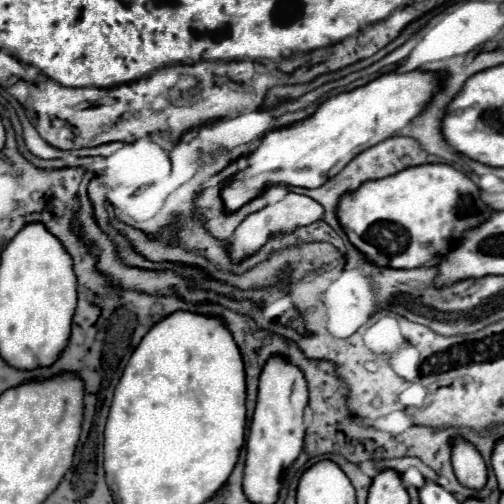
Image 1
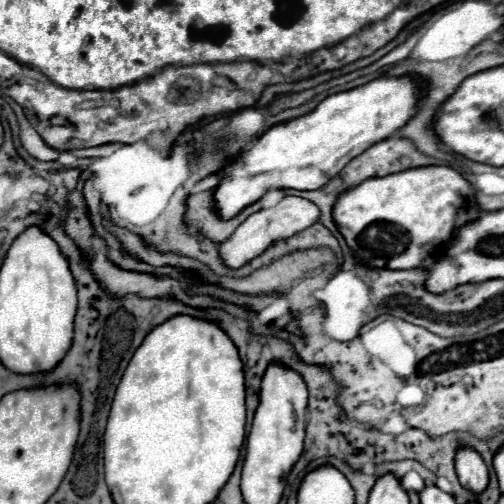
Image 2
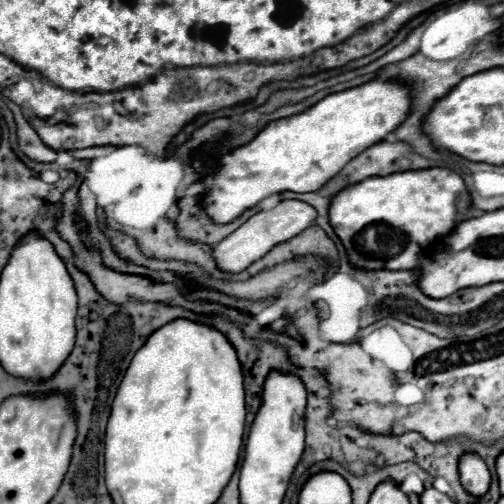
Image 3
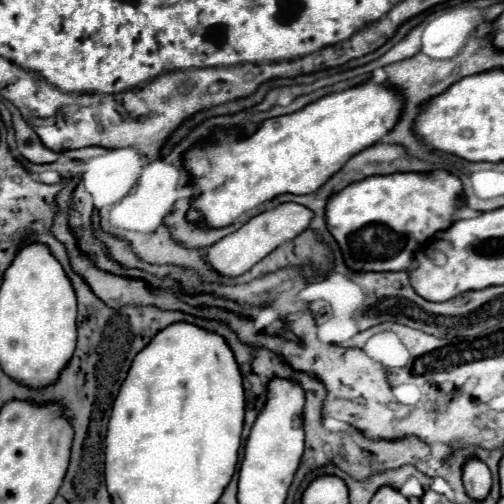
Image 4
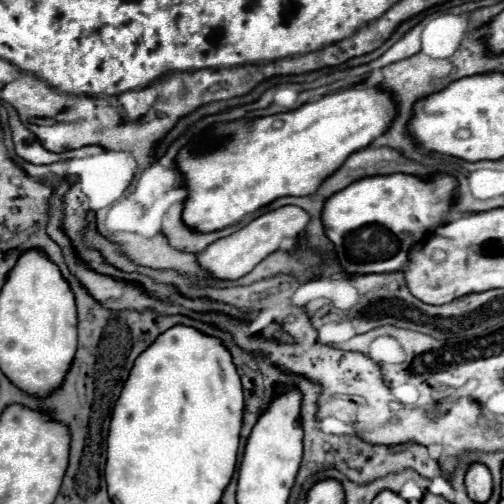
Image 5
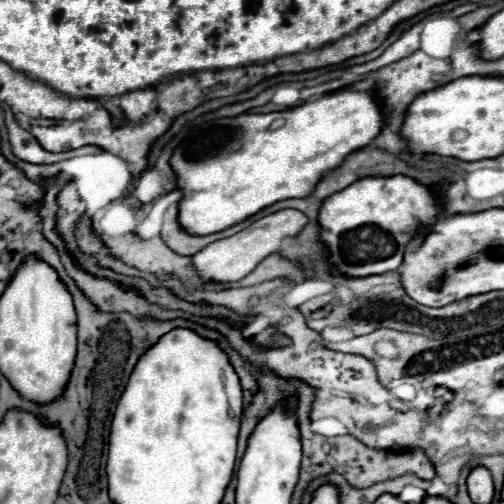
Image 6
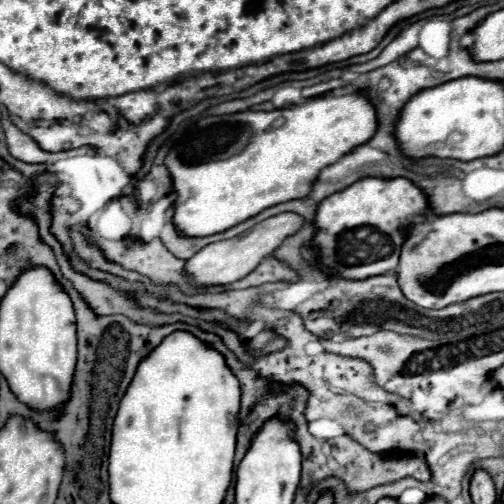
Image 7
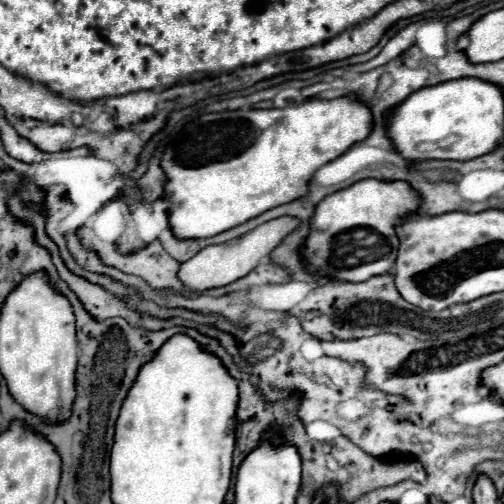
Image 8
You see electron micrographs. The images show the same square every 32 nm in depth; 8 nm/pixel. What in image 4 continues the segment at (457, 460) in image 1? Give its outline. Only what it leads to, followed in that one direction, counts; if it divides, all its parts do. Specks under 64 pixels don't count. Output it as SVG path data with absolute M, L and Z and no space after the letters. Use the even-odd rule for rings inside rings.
M468 460L464 464L464 488L470 498L474 500L484 500L490 494L492 488L492 476L490 470L484 462L480 460Z

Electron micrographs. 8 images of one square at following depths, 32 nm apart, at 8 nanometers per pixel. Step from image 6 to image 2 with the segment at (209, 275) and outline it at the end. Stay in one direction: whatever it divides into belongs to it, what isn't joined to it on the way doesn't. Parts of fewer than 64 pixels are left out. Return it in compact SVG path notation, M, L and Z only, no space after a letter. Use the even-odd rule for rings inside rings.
M286 196L274 208L260 210L260 212L248 216L248 220L244 224L240 224L228 240L218 244L218 254L224 262L224 266L238 270L244 264L248 264L250 260L254 260L256 256L260 256L270 244L274 244L278 240L286 240L286 238L298 234L300 230L312 226L318 220L318 216L320 216L320 210L310 200L302 200L298 196Z

